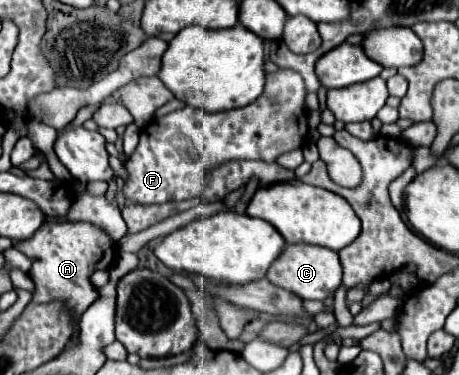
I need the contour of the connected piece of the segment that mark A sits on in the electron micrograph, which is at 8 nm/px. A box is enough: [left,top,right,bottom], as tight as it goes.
[16,223,116,317]

